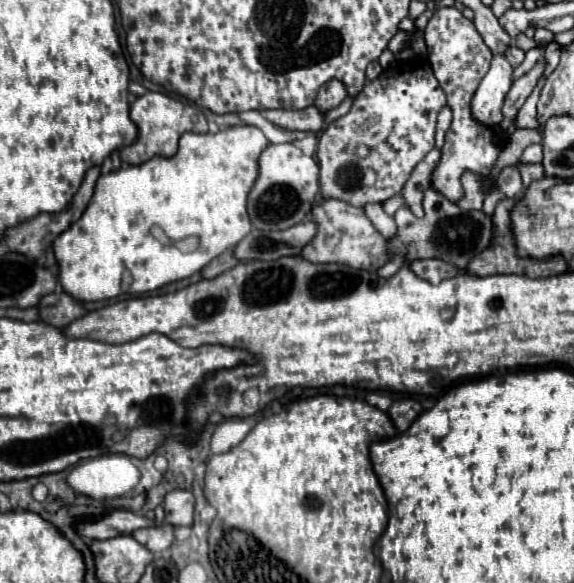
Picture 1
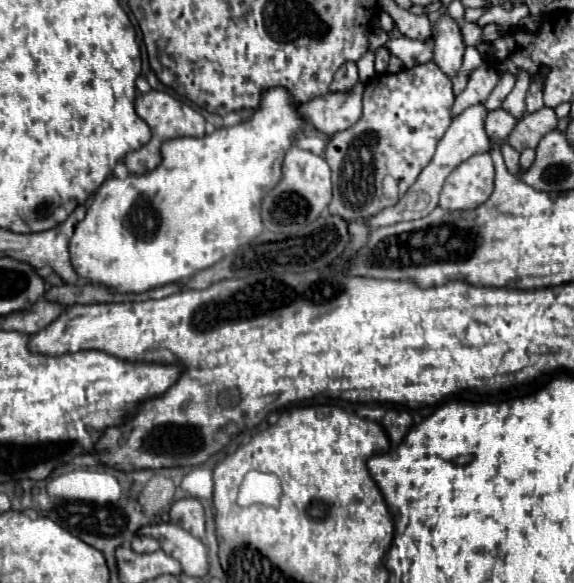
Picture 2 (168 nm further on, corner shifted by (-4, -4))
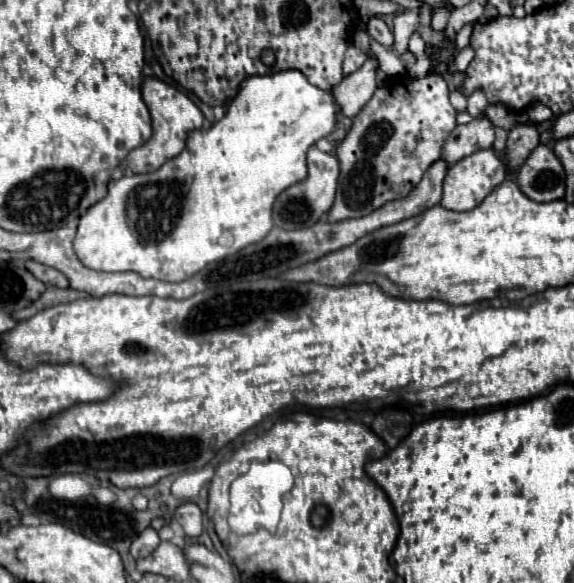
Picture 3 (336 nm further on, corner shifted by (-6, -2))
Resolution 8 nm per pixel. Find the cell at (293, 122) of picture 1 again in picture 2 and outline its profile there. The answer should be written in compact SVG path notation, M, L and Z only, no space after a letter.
M356 82L352 90L328 92L300 106L300 114L312 122L320 132L332 136L350 128L362 116L364 84Z

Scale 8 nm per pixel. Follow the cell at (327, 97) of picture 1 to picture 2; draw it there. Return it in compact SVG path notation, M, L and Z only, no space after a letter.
M356 62L350 64L342 64L342 68L334 74L334 80L330 84L332 92L346 92L356 84L356 76L358 76L358 68Z

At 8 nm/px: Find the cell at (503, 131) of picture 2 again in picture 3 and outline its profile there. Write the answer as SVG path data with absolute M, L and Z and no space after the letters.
M486 116L474 118L468 124L458 124L456 130L450 134L448 142L444 144L442 158L454 164L476 150L490 148L494 142L494 128L496 126Z

